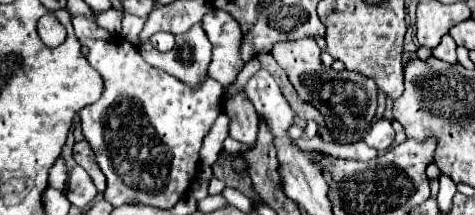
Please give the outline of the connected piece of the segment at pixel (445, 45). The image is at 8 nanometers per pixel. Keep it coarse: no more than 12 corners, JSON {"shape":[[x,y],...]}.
{"shape":[[445,34],[433,56],[455,64],[457,50],[455,40]]}

